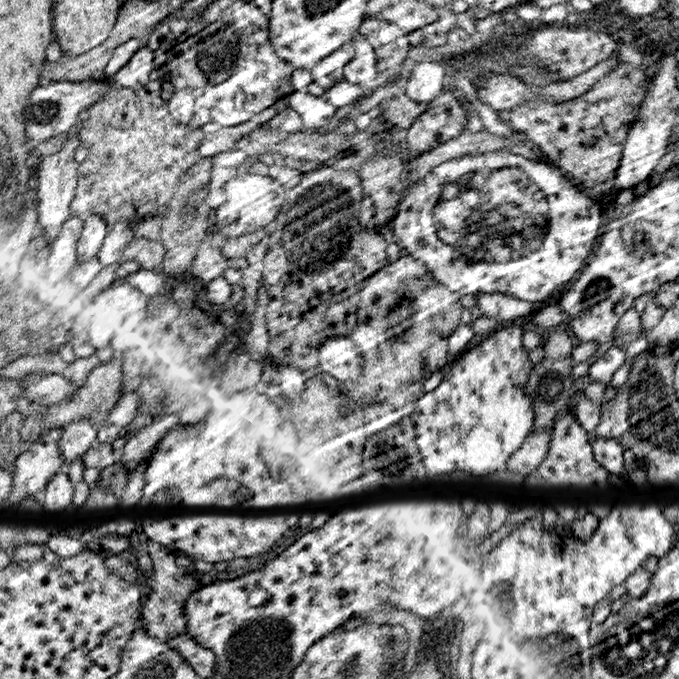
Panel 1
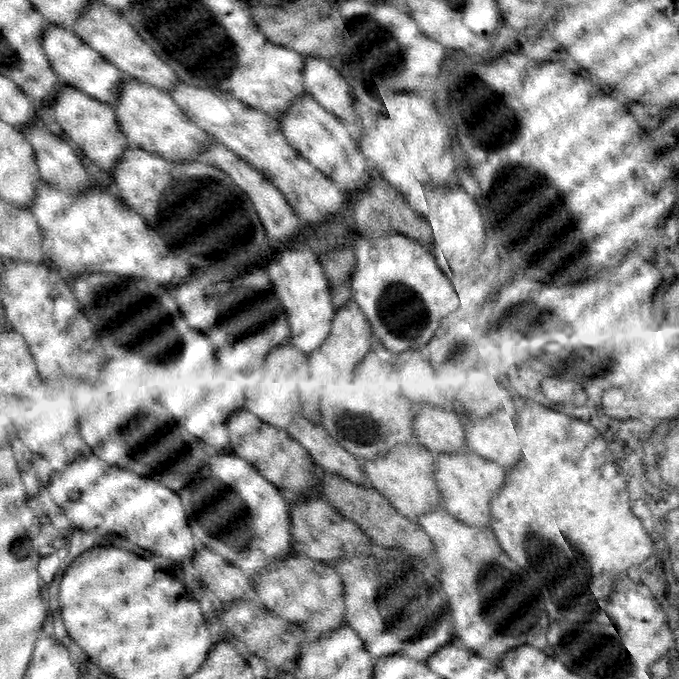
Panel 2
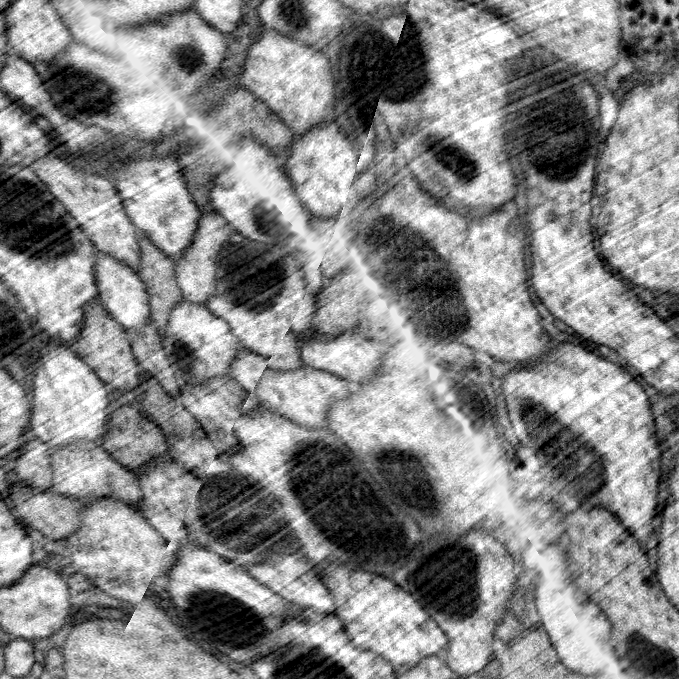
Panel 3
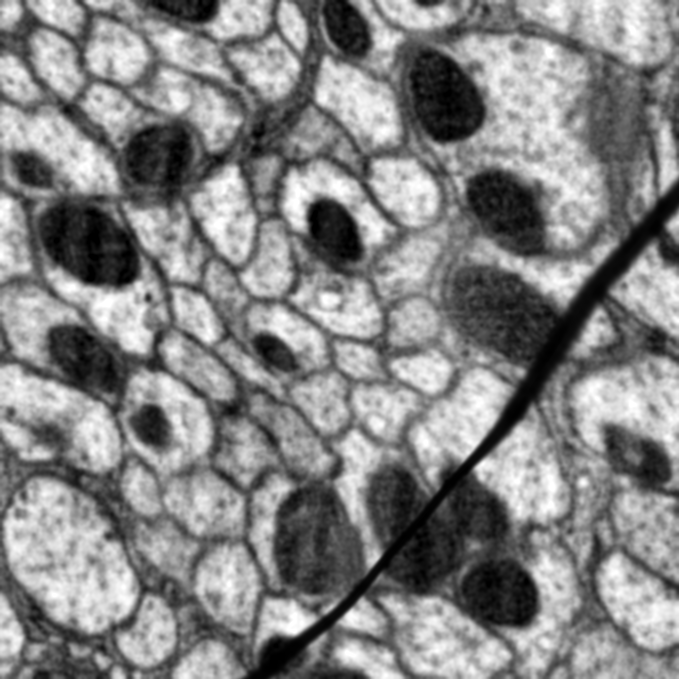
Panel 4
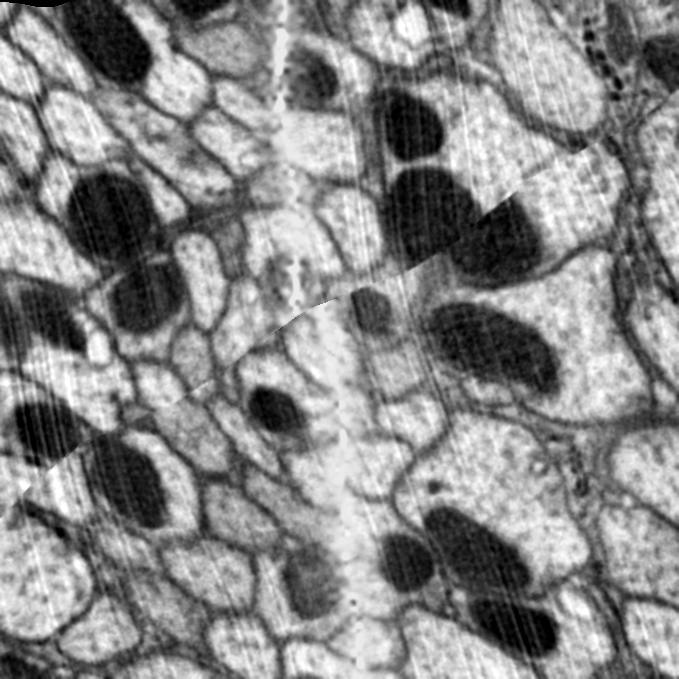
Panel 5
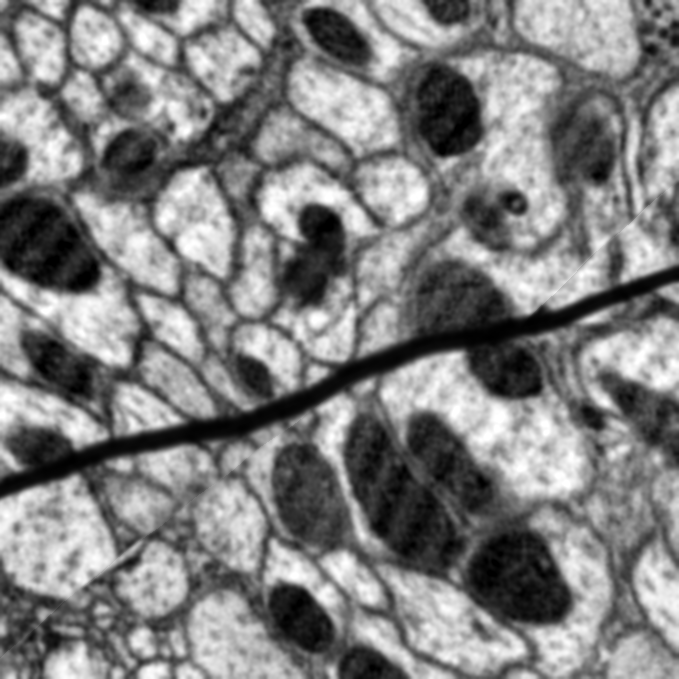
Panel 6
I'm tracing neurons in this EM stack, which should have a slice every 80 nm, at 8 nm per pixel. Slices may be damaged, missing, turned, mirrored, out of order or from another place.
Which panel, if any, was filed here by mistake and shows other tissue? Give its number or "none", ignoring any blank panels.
1

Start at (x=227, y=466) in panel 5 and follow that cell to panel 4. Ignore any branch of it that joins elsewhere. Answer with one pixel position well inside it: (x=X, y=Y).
(x=180, y=354)

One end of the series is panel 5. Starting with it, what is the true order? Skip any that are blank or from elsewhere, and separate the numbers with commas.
5, 2, 4, 6, 3

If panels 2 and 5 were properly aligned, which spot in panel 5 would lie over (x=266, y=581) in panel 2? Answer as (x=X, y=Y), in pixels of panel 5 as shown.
(x=161, y=545)

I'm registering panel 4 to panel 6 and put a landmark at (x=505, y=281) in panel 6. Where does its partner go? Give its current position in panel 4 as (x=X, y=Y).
(x=537, y=277)

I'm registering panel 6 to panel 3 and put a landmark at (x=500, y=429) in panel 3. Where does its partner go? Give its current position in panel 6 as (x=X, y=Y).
(x=560, y=391)

